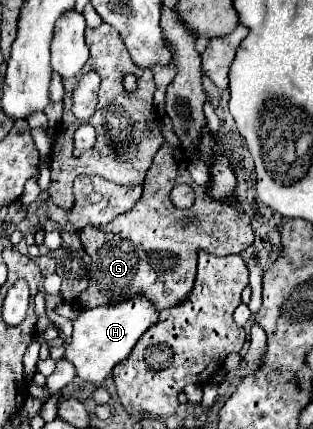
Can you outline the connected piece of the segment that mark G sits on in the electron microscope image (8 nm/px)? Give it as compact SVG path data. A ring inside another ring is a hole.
M164 143L148 169L144 193L138 203L106 227L84 227L80 231L82 245L92 257L88 289L78 295L84 309L114 305L136 295L144 295L156 305L156 311L180 305L194 285L198 249L226 257L242 255L252 245L254 233L246 213L240 209L240 203L232 201L232 205L216 205L216 201L208 201L204 197L204 187L198 185L198 189L194 189L194 205L186 211L174 209L170 203L170 189L176 183L188 183L192 189L196 187L188 173L186 153ZM188 217L196 217L198 225L184 227L182 221Z

